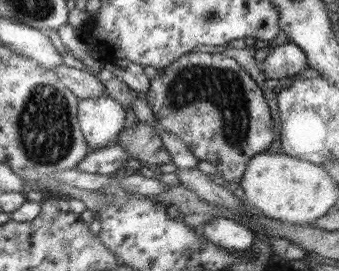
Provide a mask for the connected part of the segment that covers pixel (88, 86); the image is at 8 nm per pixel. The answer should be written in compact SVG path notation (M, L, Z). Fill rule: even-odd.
M64 63L53 68L56 76L78 98L96 98L107 94L107 90L97 75L88 69L66 66ZM105 91L105 94L104 94Z

